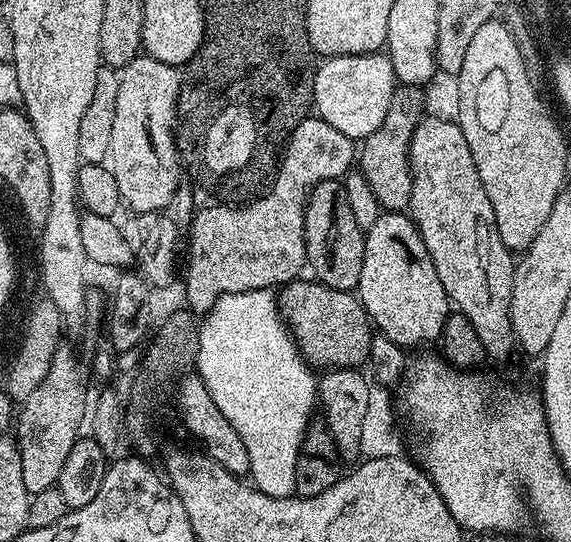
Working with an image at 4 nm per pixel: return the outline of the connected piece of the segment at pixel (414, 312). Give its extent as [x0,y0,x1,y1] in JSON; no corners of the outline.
[357,211,449,349]

